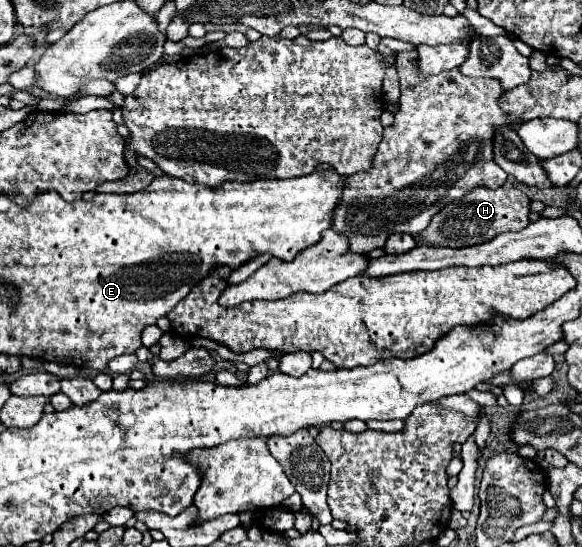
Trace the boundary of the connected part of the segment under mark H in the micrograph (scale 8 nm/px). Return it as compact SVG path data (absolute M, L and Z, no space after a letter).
M472 189L462 197L462 201L454 201L446 205L446 209L438 211L426 231L414 235L416 245L442 245L442 247L466 247L466 245L478 245L494 239L500 233L506 231L518 231L524 229L530 221L530 209L528 209L530 197L524 195L520 189Z

